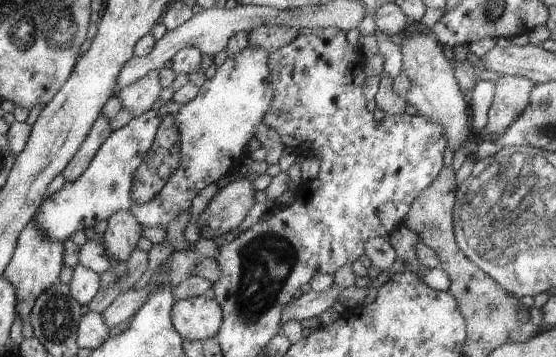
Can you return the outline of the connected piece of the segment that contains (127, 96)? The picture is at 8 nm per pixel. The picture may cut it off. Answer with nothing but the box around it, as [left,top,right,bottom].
[116,70,159,118]

